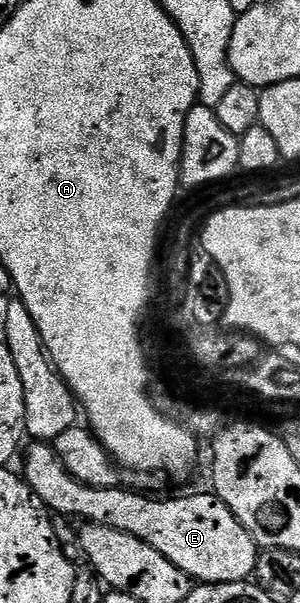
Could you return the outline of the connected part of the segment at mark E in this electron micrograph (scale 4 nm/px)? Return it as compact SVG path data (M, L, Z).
M35 442L34 448L26 455L26 471L24 478L34 495L55 516L71 515L77 521L99 523L117 531L128 533L156 549L156 553L164 553L176 569L180 569L192 581L199 584L207 583L240 583L249 580L255 574L260 548L254 538L246 532L244 525L240 525L238 518L224 505L224 501L213 493L207 495L186 495L183 499L149 499L146 495L137 495L134 491L122 491L121 486L107 487L99 485L89 487L80 480L73 479L64 469L60 457L53 446Z

